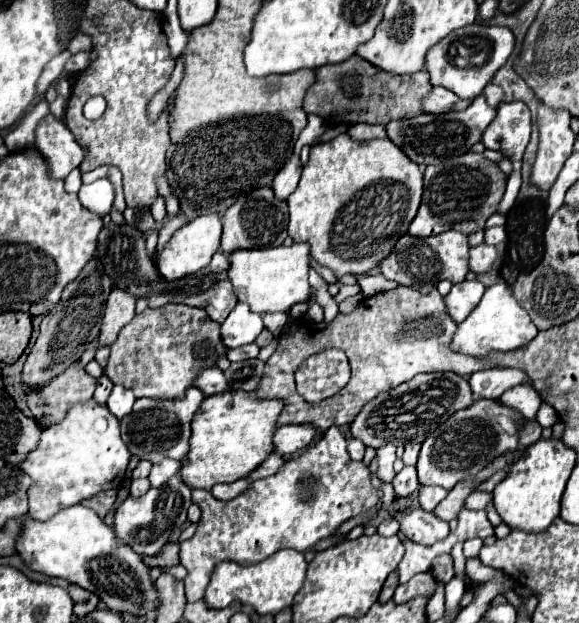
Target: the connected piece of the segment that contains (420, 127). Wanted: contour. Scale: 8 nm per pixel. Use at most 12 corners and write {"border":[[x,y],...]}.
{"border":[[496,109],[390,121],[388,137],[418,165],[470,151]]}

